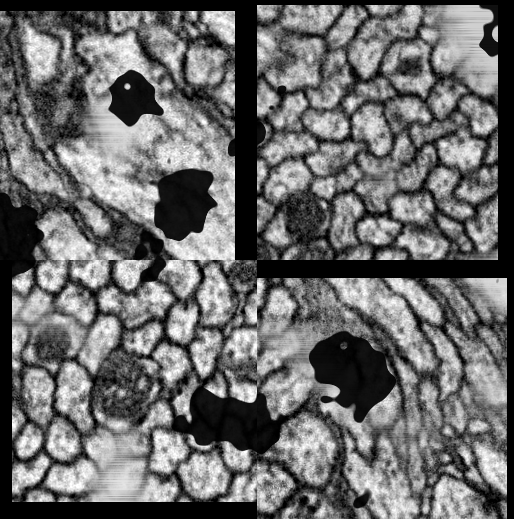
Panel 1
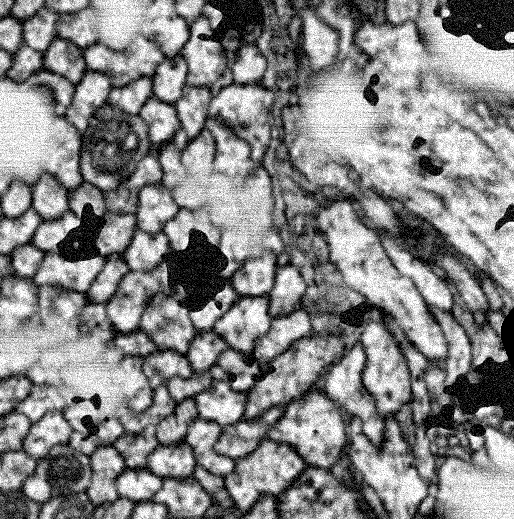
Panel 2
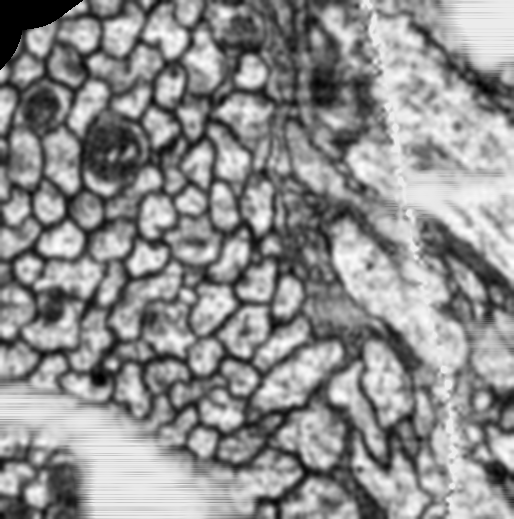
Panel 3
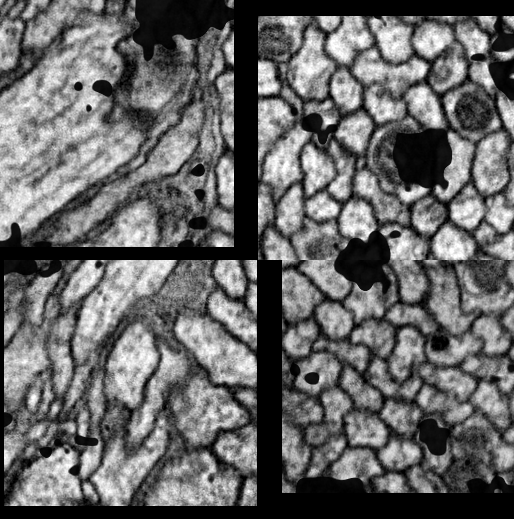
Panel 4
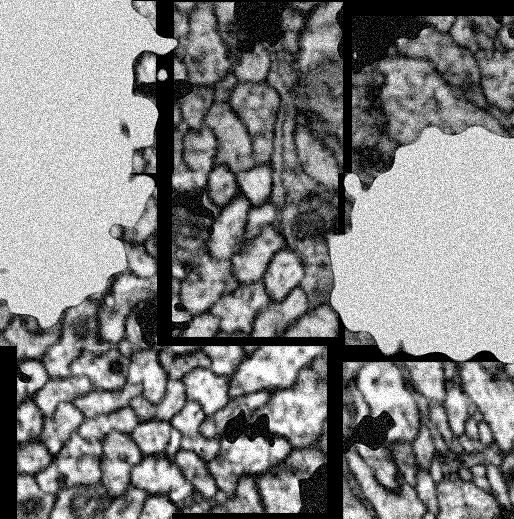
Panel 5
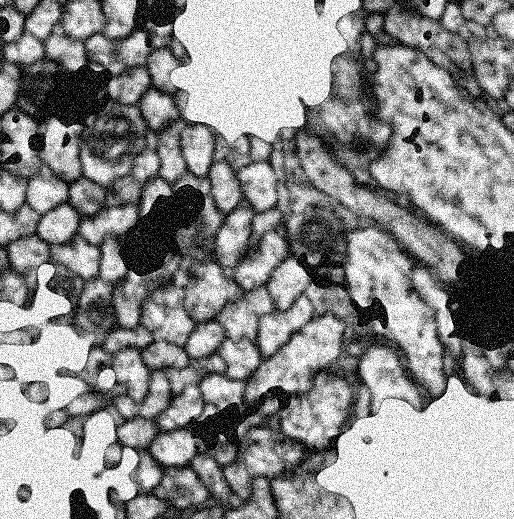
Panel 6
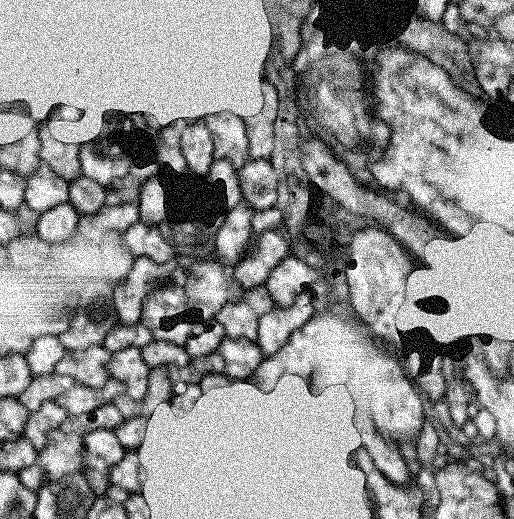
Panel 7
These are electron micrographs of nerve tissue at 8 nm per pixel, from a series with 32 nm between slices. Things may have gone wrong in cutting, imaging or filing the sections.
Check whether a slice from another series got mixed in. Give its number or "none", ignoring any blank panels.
none

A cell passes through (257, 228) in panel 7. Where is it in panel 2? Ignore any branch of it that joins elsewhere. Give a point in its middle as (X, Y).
(272, 237)

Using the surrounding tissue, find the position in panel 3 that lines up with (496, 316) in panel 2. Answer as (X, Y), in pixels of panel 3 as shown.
(495, 307)

